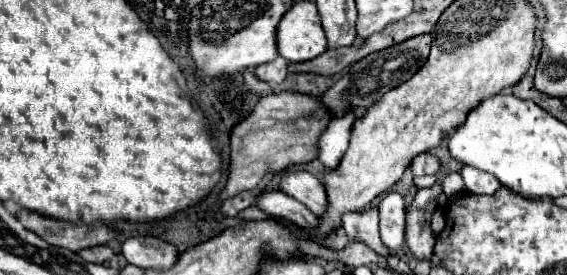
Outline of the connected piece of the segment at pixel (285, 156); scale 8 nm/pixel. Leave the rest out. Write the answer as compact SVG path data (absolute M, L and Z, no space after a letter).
M295 92L263 96L255 104L255 110L229 134L229 176L219 200L223 202L243 190L253 190L265 174L279 174L287 166L311 162L317 154L317 138L321 136L329 120L331 116L327 114L327 108L313 96Z

